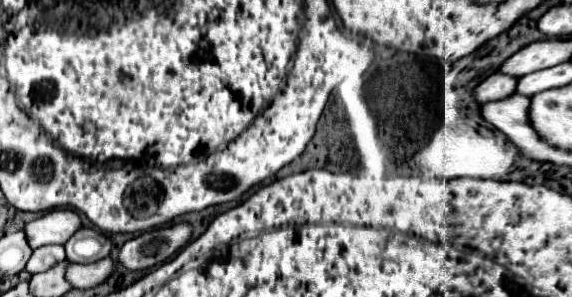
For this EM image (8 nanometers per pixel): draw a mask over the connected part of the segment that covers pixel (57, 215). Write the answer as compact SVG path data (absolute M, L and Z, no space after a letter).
M51 210L25 226L31 248L65 244L81 228L81 218L73 210Z

